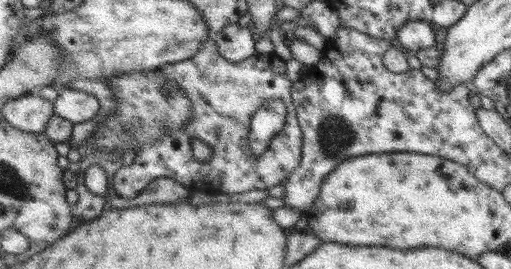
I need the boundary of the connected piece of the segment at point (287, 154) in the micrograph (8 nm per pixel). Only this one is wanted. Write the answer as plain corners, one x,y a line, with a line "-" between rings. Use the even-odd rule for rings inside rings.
212,36
203,42
201,50
193,58
162,66
160,71
165,77
178,84
193,100
193,118
187,128
169,130
171,134
161,136
154,144
147,144
135,155
131,165
124,165
115,176
112,190
124,198
136,198
155,178
171,178
189,189
197,189
212,195
216,193
236,194
253,190
264,190
285,182
300,164
302,164
303,130
297,108
294,104
296,81
290,80
286,72
286,61
274,51
270,54
257,53
242,62
230,62
221,55
-
280,99
286,103
286,126
274,136
268,150
256,157
250,148
249,134
255,113
269,100

